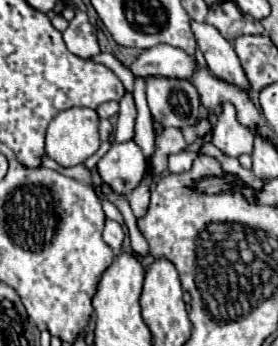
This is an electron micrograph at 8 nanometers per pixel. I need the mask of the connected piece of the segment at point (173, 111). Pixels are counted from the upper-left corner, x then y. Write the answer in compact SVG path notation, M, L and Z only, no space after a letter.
M147 79L151 115L163 127L183 129L199 119L199 95L189 79Z

